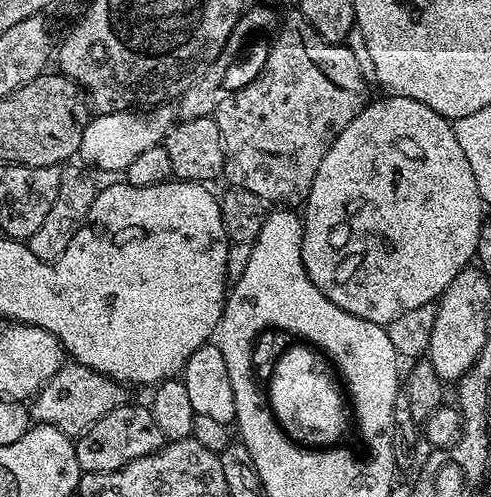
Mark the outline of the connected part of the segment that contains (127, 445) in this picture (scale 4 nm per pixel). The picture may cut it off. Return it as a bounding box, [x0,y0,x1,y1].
[75,403,166,473]

